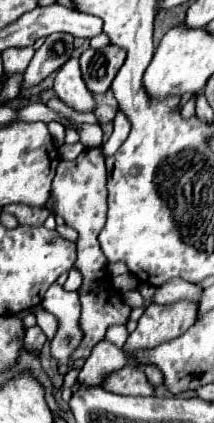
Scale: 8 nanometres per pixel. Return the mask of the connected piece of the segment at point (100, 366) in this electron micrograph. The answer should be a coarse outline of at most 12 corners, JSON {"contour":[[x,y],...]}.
{"contour":[[109,341],[97,343],[79,371],[83,387],[103,387],[127,365]]}

